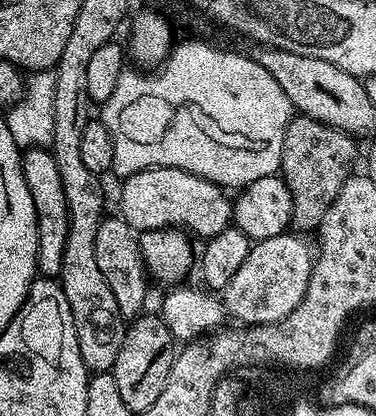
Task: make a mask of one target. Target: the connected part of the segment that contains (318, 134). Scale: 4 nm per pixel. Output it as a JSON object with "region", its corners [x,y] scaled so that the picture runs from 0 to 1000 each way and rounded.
{"region":[[[806,274],[779,276],[750,341],[742,421],[771,457],[774,546],[790,560],[819,563],[827,548],[830,555],[848,550],[856,524],[867,524],[867,505],[878,505],[888,476],[899,476],[899,457],[910,457],[926,425],[939,421],[947,346],[939,329],[888,303],[867,303]]]}

